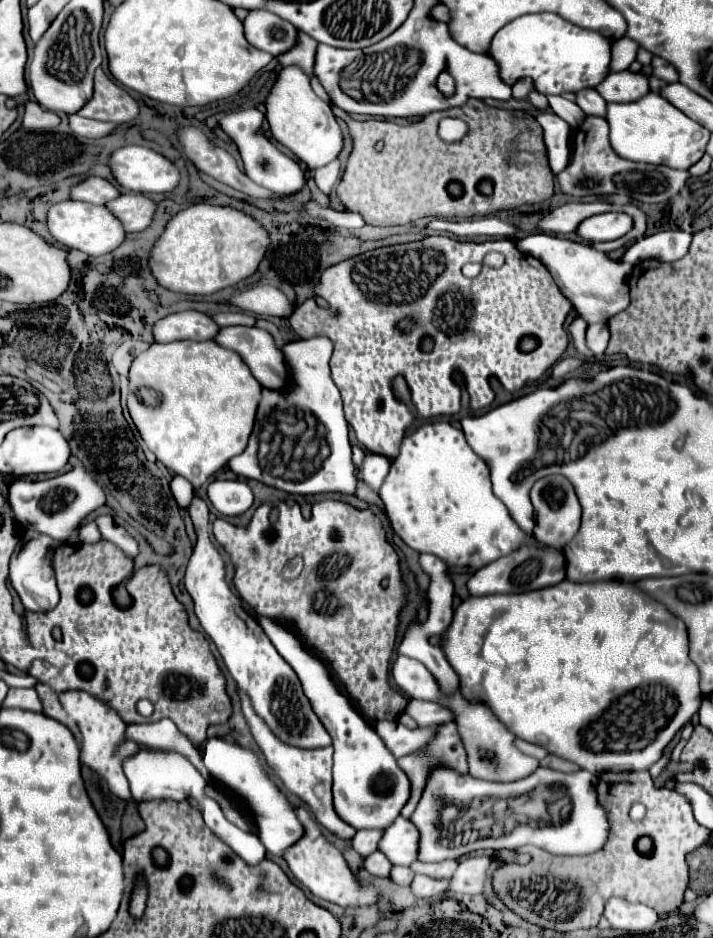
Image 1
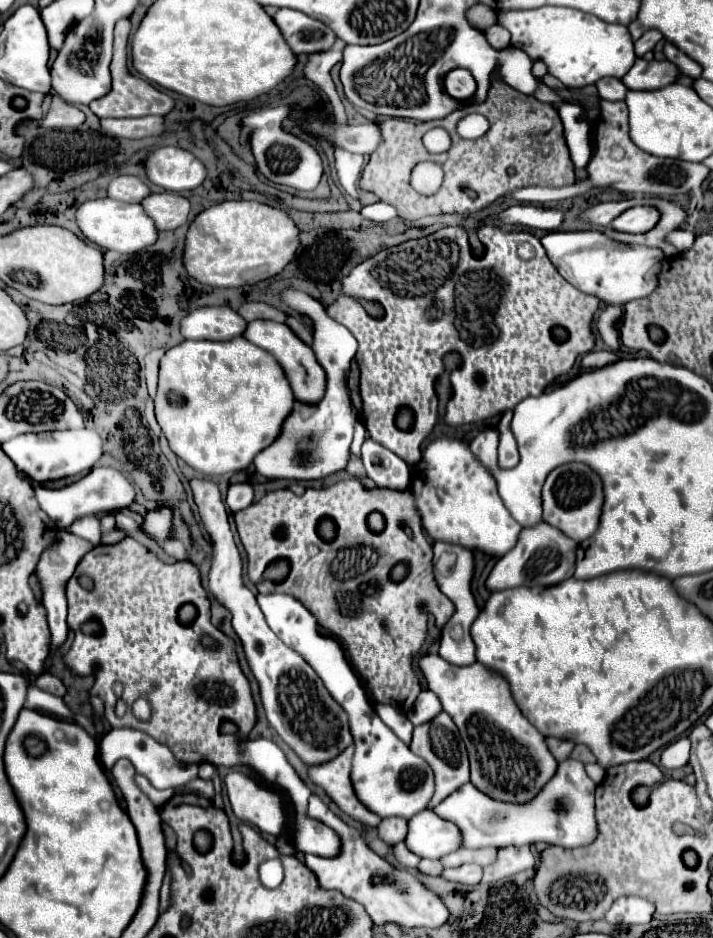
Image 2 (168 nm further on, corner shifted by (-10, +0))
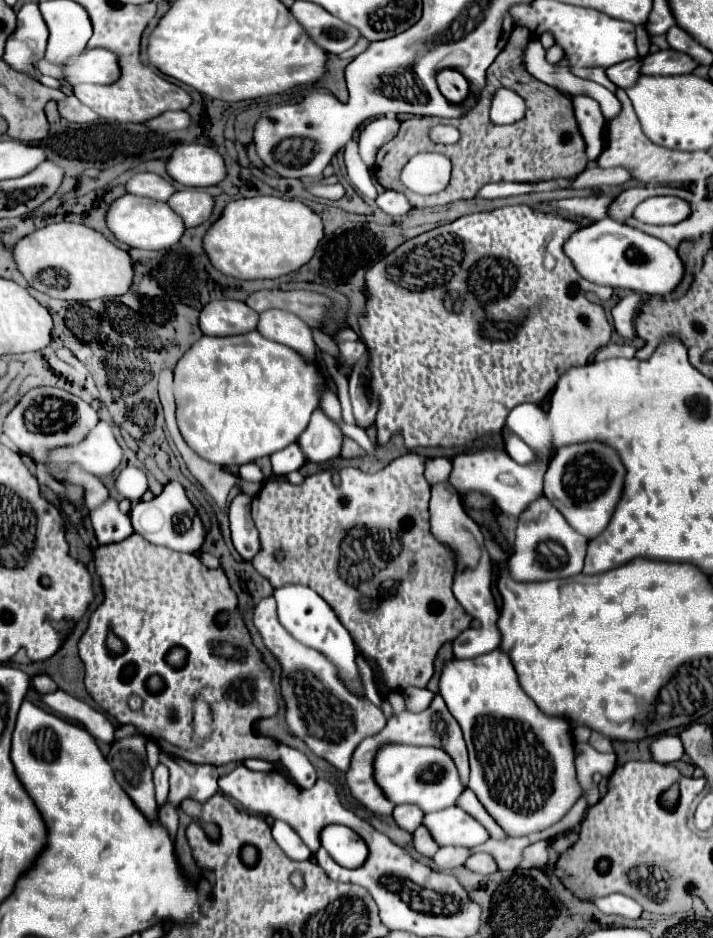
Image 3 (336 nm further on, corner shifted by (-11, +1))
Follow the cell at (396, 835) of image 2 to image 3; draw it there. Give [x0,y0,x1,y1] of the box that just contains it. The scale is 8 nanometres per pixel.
[393,805,423,833]

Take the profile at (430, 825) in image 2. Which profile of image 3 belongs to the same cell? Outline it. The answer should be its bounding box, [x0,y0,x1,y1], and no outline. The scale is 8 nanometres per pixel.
[423,807,487,847]

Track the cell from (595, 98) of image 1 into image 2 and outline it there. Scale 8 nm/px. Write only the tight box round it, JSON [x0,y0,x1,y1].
[596,78,628,102]

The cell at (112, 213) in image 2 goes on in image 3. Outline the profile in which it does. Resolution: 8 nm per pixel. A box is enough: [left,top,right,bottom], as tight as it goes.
[105,195,185,249]

